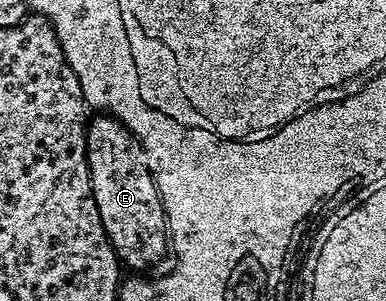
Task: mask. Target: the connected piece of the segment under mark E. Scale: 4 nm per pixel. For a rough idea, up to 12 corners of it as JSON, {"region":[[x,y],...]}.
{"region":[[120,120],[87,126],[93,198],[116,256],[169,252],[147,151]]}

